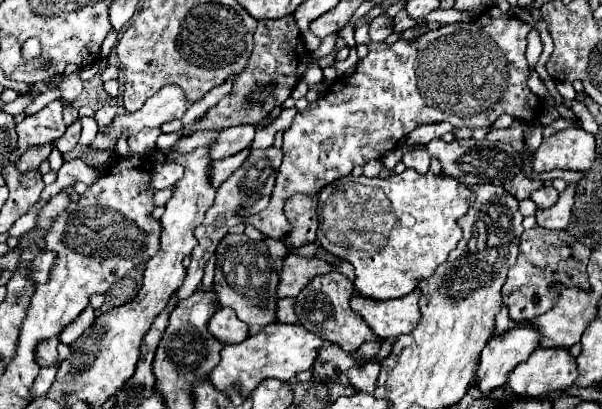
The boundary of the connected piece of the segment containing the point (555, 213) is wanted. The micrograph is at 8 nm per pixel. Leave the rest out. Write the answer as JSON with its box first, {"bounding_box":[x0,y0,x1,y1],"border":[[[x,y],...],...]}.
{"bounding_box":[536,182,578,228],"border":[[[570,182],[568,188],[560,194],[558,202],[548,208],[548,210],[538,210],[536,218],[538,218],[538,226],[544,228],[566,228],[570,222],[570,214],[572,214],[572,206],[574,206],[574,196],[578,192],[578,182]]]}

